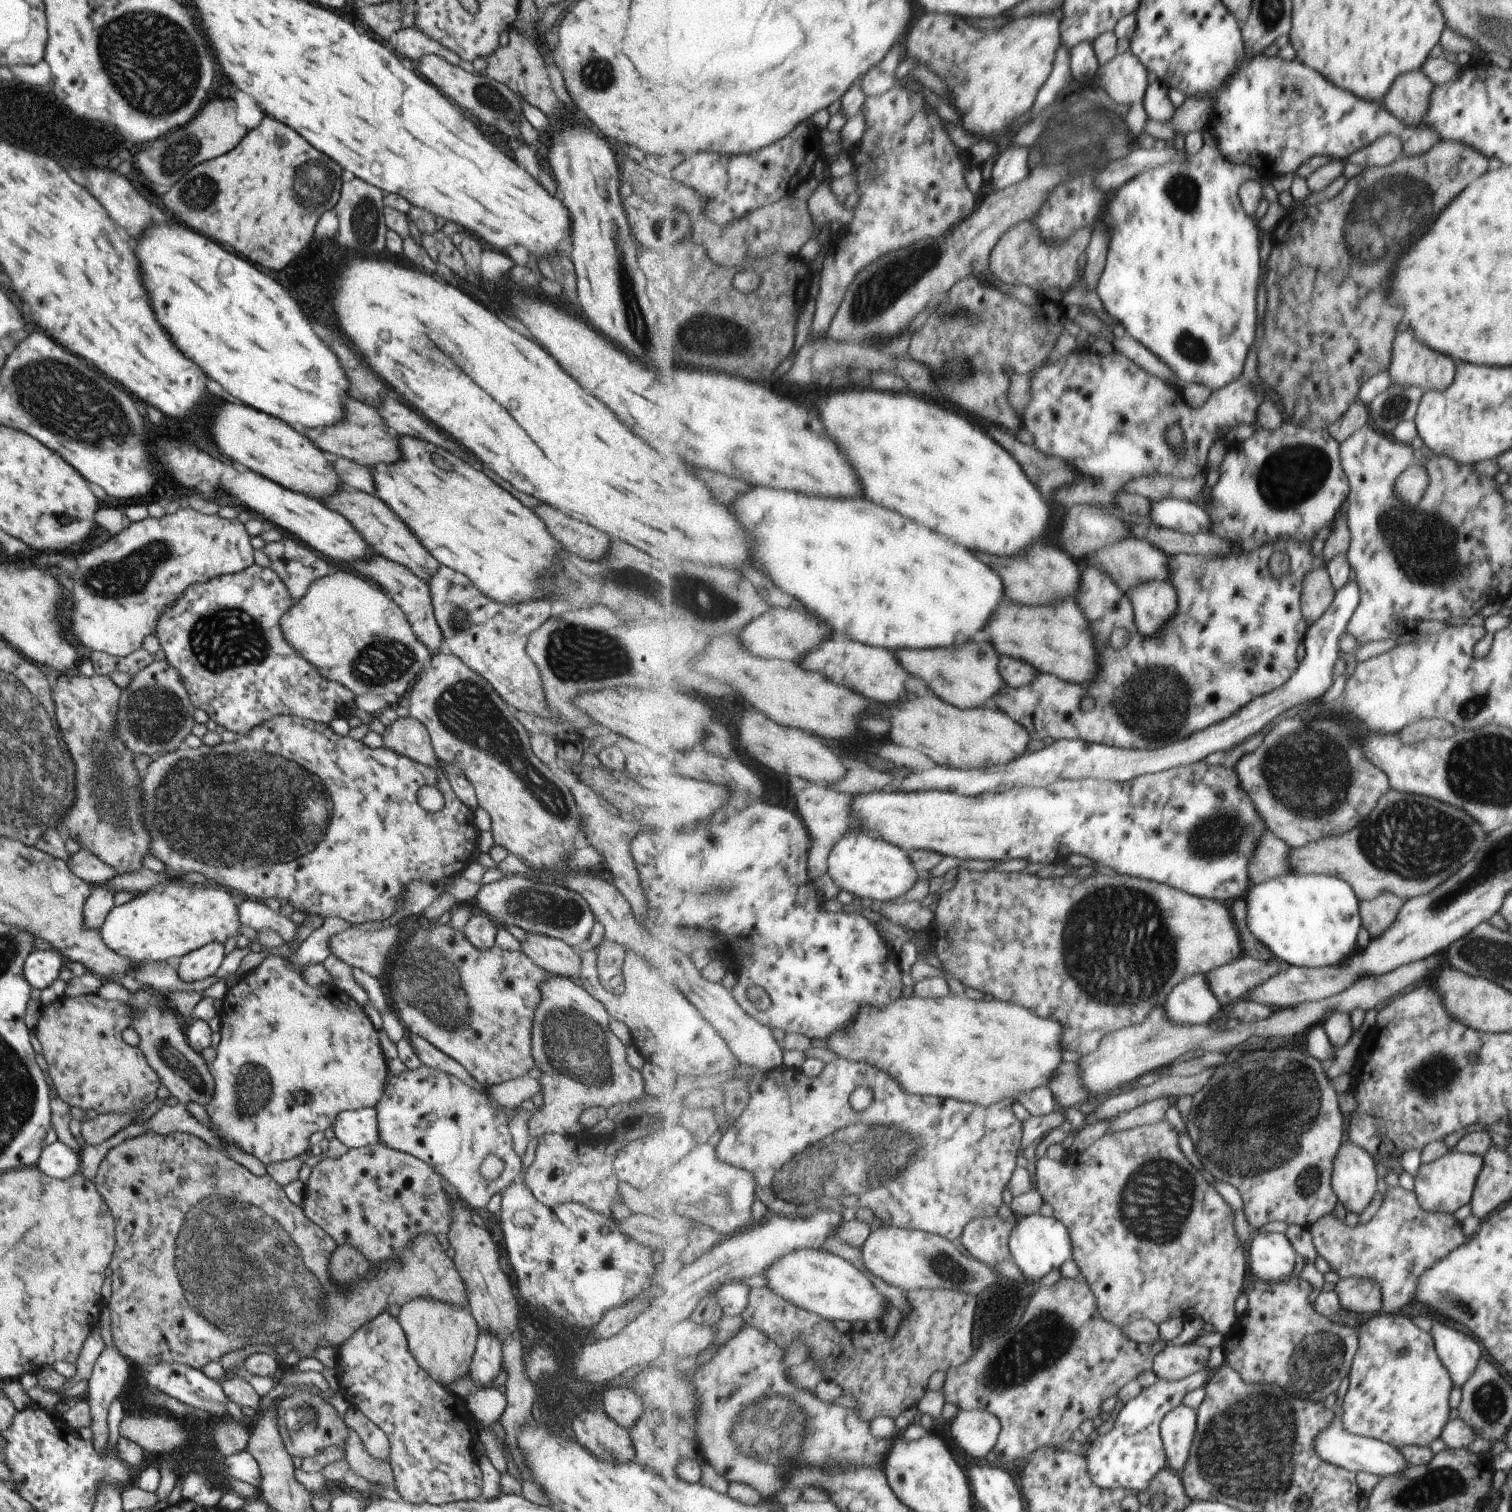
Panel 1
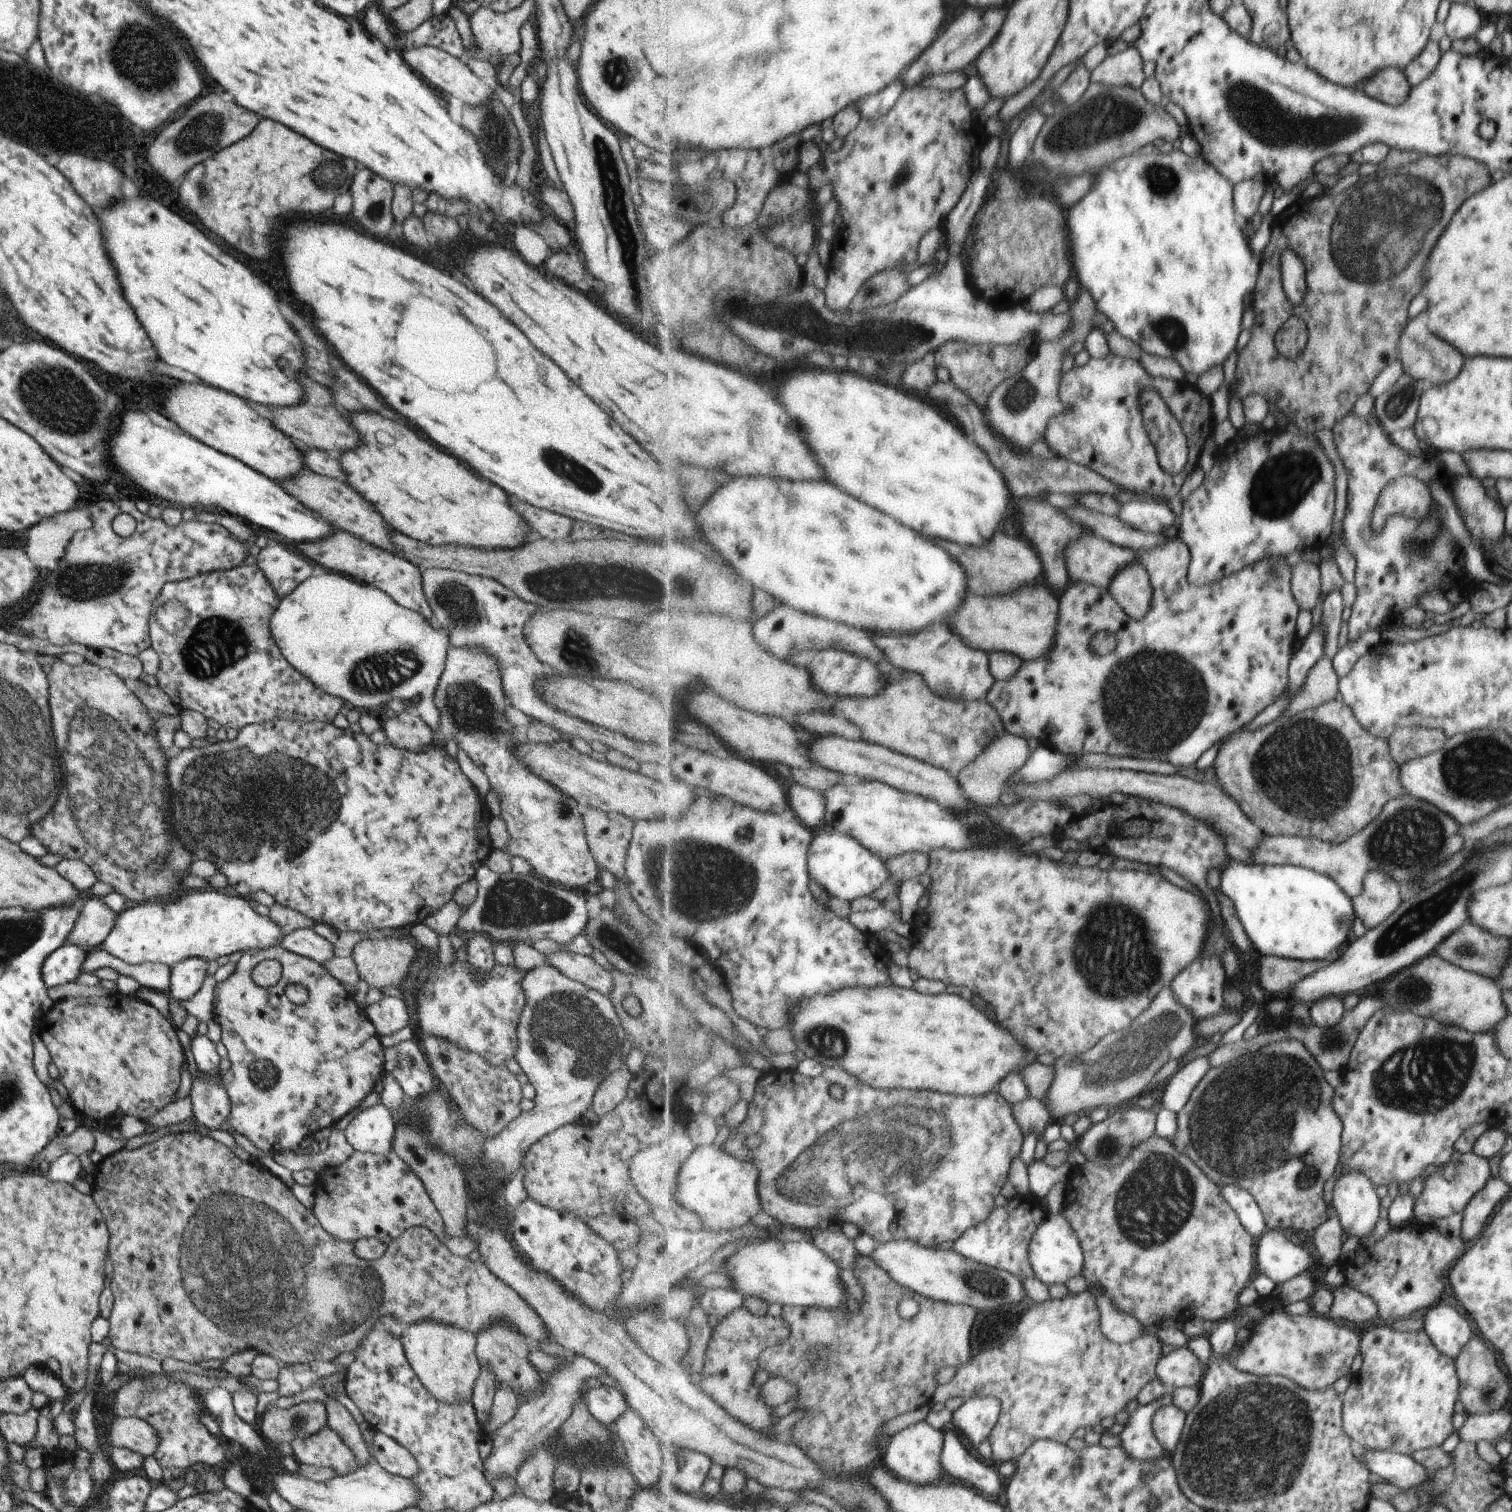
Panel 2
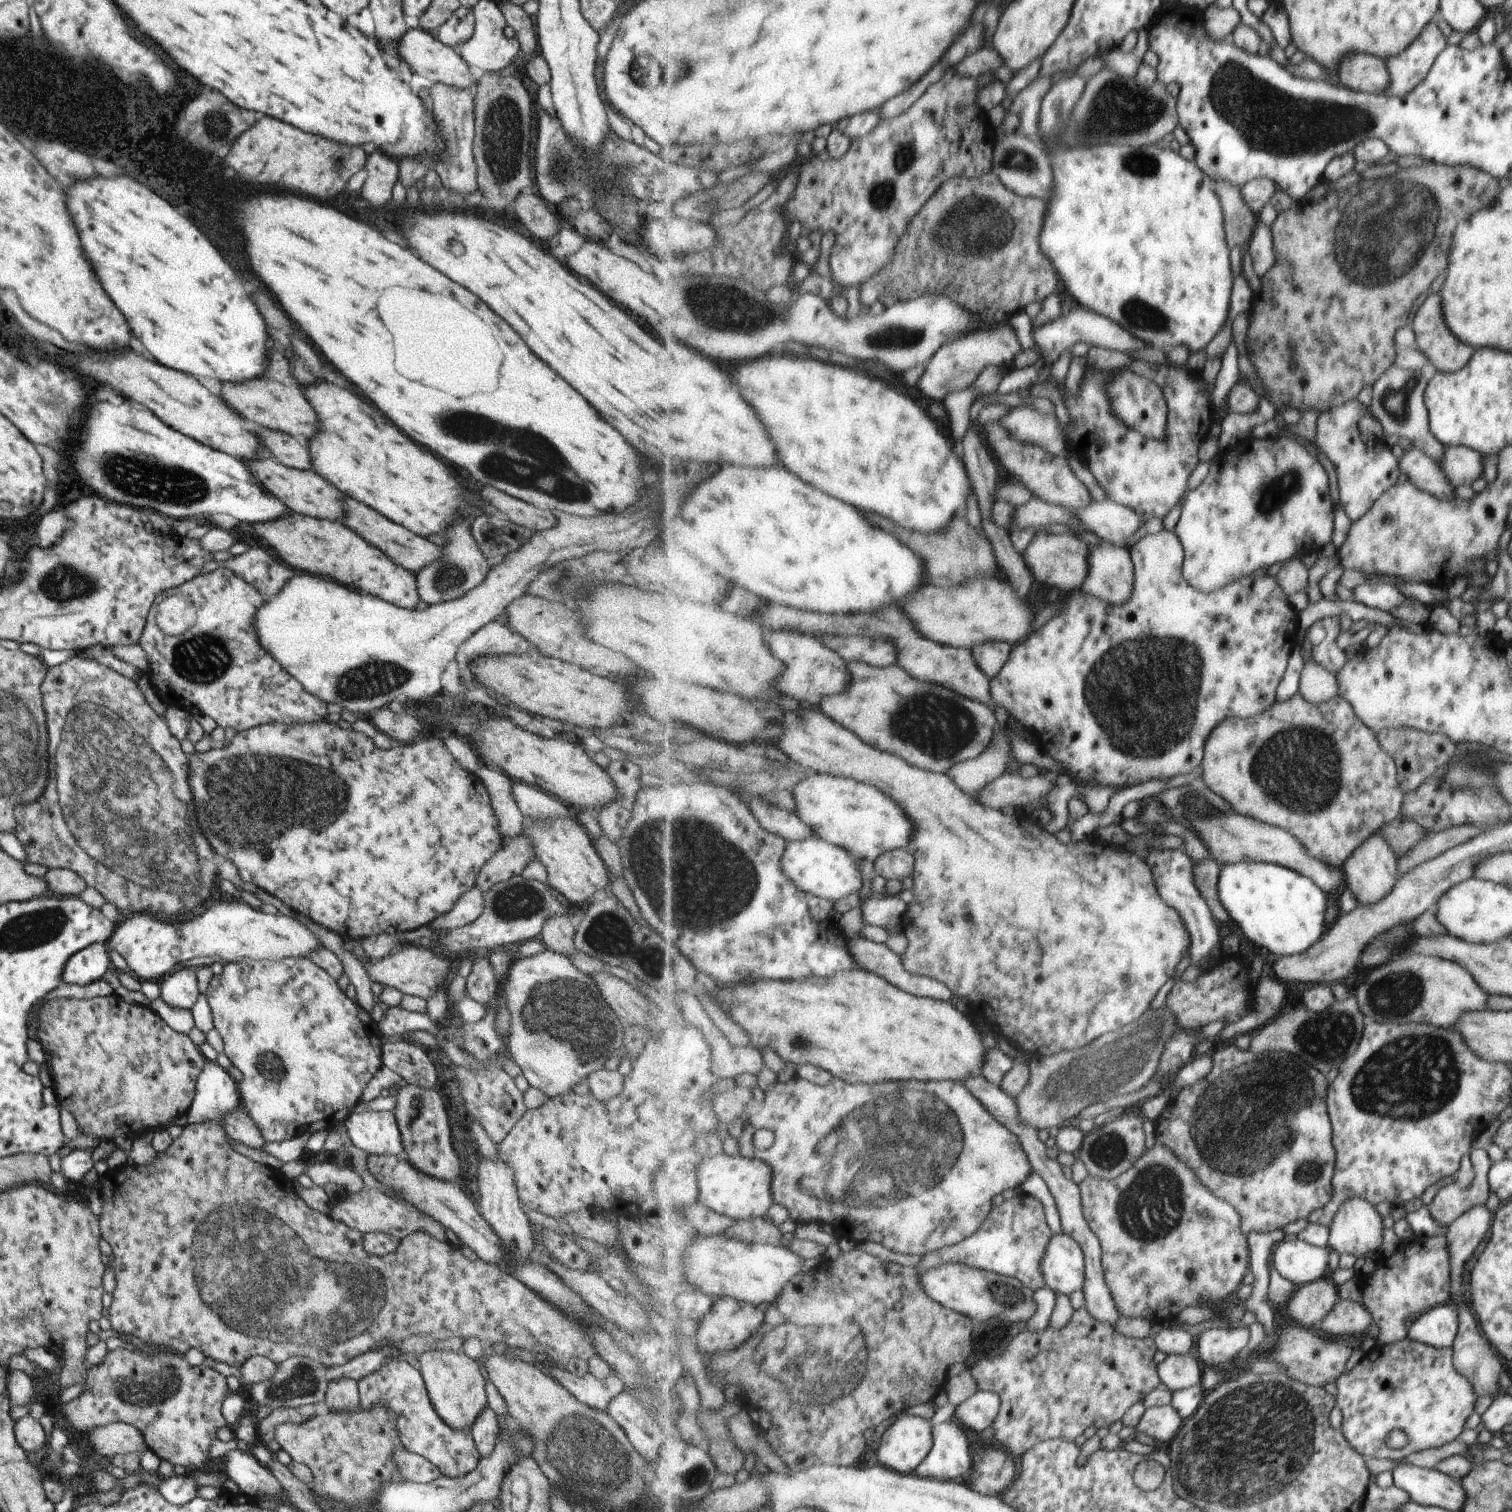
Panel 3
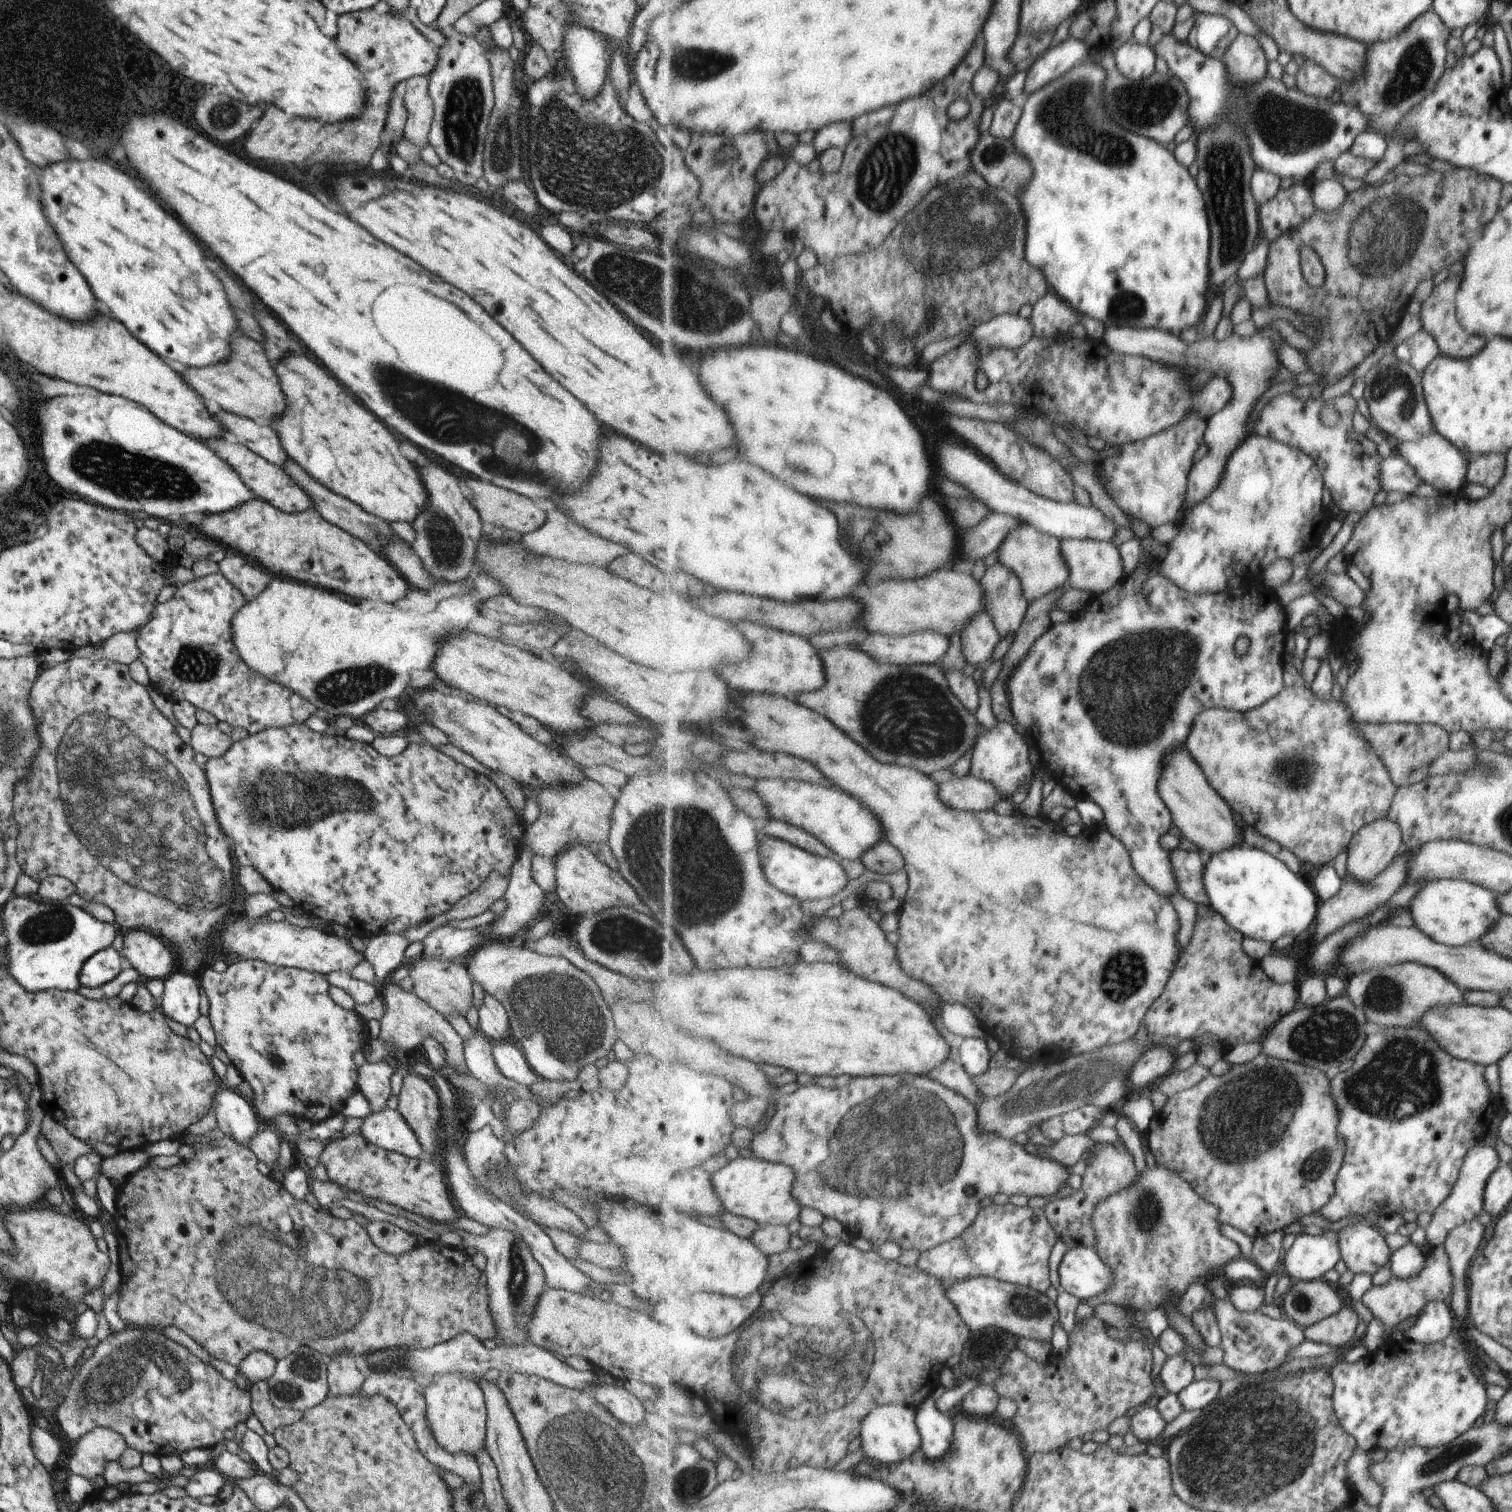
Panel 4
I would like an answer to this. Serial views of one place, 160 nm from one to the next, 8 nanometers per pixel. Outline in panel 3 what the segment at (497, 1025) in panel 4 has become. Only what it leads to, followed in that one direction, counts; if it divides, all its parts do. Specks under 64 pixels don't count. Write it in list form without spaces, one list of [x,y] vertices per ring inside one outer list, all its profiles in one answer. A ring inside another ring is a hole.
[[[479,956],[472,962],[472,970],[466,978],[466,982],[468,995],[484,1007],[490,1006],[501,991],[501,986],[496,982],[496,976],[494,976],[488,956]]]

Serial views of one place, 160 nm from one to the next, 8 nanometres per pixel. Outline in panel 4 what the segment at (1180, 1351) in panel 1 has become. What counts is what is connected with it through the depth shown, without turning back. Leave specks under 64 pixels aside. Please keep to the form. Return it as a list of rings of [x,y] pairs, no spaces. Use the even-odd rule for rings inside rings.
[[[1182,1356],[1170,1357],[1165,1362],[1160,1375],[1160,1381],[1169,1393],[1178,1394],[1196,1381],[1198,1376],[1192,1359],[1186,1360]]]

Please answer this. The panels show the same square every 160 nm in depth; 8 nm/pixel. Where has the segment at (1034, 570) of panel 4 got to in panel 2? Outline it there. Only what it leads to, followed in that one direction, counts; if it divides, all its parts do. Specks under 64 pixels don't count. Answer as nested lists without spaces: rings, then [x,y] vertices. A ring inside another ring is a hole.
[[[1090,534],[1074,540],[1066,550],[1072,580],[1088,582],[1109,591],[1112,580],[1128,564],[1140,562],[1138,551]]]

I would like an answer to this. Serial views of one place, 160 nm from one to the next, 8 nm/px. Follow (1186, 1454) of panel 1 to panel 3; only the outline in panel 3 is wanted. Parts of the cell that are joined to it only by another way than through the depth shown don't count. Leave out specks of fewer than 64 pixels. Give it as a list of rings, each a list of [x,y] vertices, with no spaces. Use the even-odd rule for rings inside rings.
[[[1173,1405],[1156,1406],[1147,1410],[1138,1431],[1160,1441],[1162,1447],[1168,1447],[1179,1436],[1185,1422]]]

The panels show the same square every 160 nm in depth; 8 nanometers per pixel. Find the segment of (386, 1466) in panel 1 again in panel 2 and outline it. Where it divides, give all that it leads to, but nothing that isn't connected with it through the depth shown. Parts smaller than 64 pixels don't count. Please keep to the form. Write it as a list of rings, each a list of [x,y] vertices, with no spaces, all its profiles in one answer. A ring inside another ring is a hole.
[[[328,1397],[325,1408],[328,1418],[327,1427],[334,1430],[342,1438],[342,1442],[352,1450],[360,1469],[368,1466],[371,1456],[361,1434],[360,1426],[352,1414],[336,1398],[332,1397]]]

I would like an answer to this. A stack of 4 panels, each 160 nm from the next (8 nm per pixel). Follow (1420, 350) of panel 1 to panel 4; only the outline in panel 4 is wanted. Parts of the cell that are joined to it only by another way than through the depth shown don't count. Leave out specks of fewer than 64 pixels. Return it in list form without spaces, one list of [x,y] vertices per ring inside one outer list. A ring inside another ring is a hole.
[[[1449,272],[1448,277],[1434,286],[1430,296],[1421,303],[1420,312],[1421,321],[1423,322],[1422,329],[1426,329],[1426,332],[1429,332],[1436,339],[1440,352],[1459,359],[1467,359],[1471,356],[1478,355],[1488,343],[1488,340],[1482,335],[1469,333],[1460,326],[1454,300],[1456,300],[1458,292],[1462,288],[1460,284],[1463,283],[1462,276]]]

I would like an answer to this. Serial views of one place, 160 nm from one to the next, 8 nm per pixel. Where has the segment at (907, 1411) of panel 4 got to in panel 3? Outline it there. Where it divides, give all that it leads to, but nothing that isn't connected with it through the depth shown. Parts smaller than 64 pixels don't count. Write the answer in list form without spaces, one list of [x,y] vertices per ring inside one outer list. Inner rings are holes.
[[[921,1412],[900,1413],[881,1440],[879,1462],[902,1472],[916,1472],[935,1447],[934,1427]]]

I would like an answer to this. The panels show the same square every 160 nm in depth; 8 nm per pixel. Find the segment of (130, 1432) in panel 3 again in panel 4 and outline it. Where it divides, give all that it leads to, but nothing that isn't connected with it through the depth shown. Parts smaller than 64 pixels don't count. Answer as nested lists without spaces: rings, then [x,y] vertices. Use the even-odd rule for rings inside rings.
[[[96,1427],[76,1441],[68,1460],[69,1472],[88,1480],[102,1475],[108,1462],[116,1462],[128,1447],[124,1436],[110,1428]]]

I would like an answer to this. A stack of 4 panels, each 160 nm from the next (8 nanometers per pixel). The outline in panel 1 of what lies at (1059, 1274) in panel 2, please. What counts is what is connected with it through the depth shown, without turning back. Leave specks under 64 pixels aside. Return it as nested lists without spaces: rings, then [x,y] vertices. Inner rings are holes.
[[[1040,1213],[1019,1219],[1015,1234],[1011,1238],[1011,1249],[1015,1262],[1022,1267],[1024,1274],[1035,1281],[1042,1280],[1054,1271],[1060,1271],[1068,1260],[1075,1258],[1072,1236],[1066,1223],[1056,1216],[1048,1217]]]

